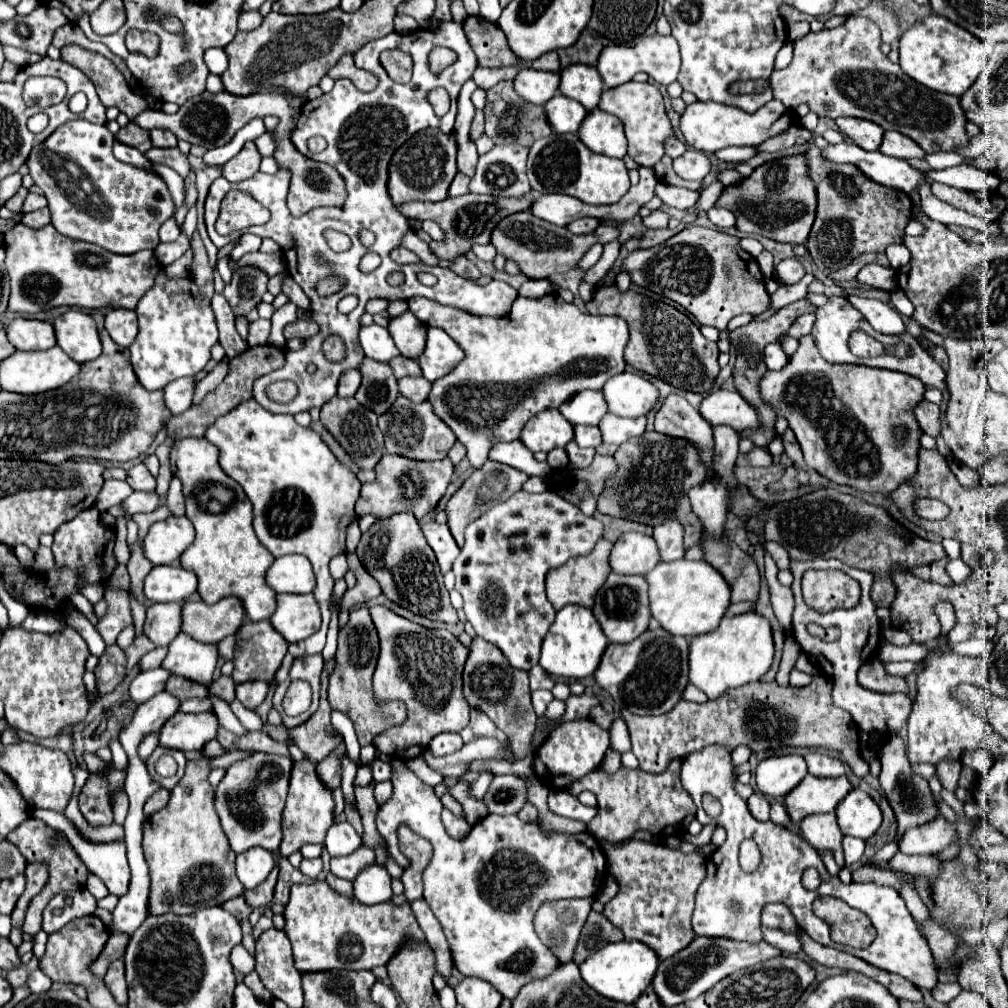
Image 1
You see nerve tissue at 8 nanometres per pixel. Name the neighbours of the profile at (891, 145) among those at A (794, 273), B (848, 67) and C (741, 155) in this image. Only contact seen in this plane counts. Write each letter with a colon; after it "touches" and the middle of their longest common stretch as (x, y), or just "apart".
A: apart
B: touches (907, 138)
C: apart

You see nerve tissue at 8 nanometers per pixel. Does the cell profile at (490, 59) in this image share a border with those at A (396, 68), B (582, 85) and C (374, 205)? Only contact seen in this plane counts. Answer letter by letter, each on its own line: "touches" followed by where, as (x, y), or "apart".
A: apart
B: apart
C: touches (469, 45)

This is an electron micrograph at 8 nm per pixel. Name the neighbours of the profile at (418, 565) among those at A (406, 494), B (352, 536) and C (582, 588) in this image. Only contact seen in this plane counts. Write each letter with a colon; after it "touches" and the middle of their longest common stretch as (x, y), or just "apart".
A: touches (401, 511)
B: touches (358, 543)
C: apart

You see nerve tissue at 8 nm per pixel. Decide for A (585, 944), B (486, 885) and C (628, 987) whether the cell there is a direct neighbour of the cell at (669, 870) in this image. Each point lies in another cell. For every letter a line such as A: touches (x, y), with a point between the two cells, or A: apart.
A: touches (613, 924)
B: touches (603, 854)
C: touches (646, 945)

